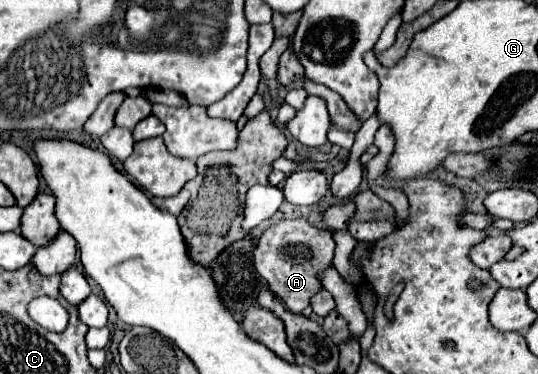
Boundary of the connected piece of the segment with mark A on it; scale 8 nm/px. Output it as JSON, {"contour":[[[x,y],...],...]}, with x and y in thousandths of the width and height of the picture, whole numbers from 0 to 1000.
{"contour":[[[563,583],[519,588],[511,604],[496,610],[481,636],[470,701],[474,722],[496,749],[504,781],[526,807],[526,818],[545,840],[559,840],[574,818],[574,802],[600,775],[593,738],[604,717],[615,711],[619,668],[623,647],[612,615],[578,604]]]}

